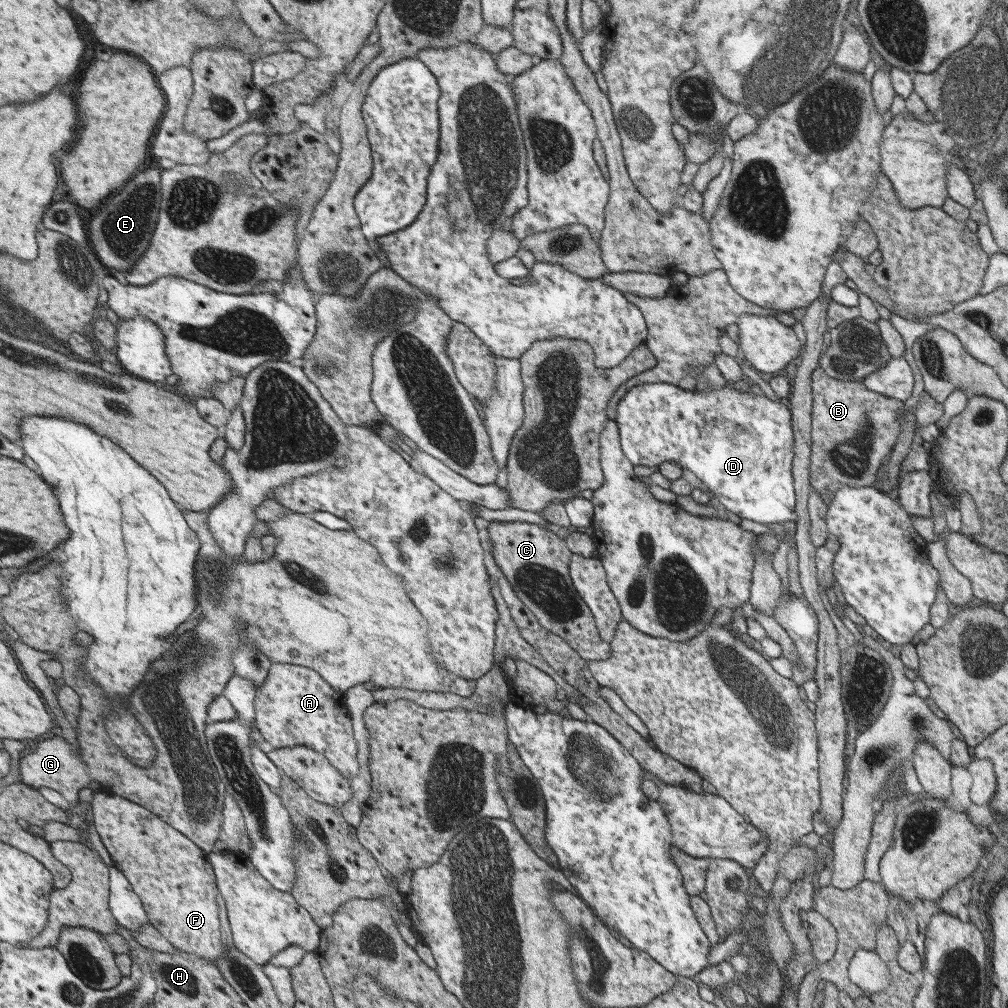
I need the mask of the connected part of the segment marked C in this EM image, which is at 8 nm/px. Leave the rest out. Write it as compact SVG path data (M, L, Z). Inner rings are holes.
M491 521L485 525L485 538L487 538L490 542L490 550L495 565L499 568L500 572L503 574L503 577L506 578L507 582L512 586L514 594L522 602L523 606L526 606L534 614L533 616L535 617L535 620L537 620L537 623L542 628L549 630L549 632L554 633L556 636L559 636L561 639L563 639L583 660L586 660L587 662L590 660L607 660L610 654L609 643L598 636L597 626L594 625L594 618L590 612L590 609L588 608L587 604L585 604L575 592L574 584L570 581L570 568L567 568L567 565L570 564L572 553L567 548L565 541L561 538L558 538L554 533L551 533L551 531L545 529L545 527L527 522Z

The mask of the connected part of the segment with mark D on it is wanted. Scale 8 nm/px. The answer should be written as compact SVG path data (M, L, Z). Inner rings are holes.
M661 382L638 384L624 394L616 406L613 422L618 426L622 451L633 464L658 466L661 462L676 462L690 470L707 487L711 497L716 498L727 511L759 524L774 528L785 520L795 522L793 512L794 478L791 478L791 458L794 453L794 434L791 434L789 410L781 403L766 397L733 392L729 384L715 390L684 391L667 387Z

